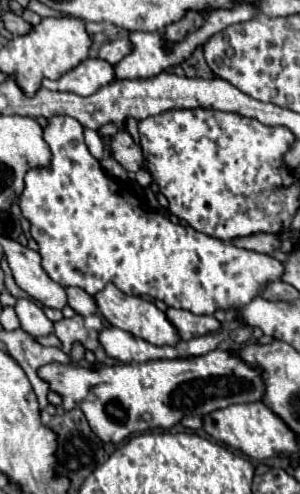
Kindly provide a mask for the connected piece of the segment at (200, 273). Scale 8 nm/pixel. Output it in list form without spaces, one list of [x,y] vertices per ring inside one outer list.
[[[54,115],[44,127],[44,141],[50,145],[52,159],[46,167],[34,167],[24,177],[24,191],[18,197],[22,217],[32,225],[32,239],[38,243],[42,267],[62,287],[80,287],[90,295],[114,283],[126,295],[150,295],[166,301],[174,309],[186,309],[196,315],[212,315],[216,309],[238,309],[260,295],[260,287],[282,275],[282,263],[270,255],[234,247],[230,241],[214,239],[192,227],[174,225],[168,217],[152,211],[138,199],[128,199],[128,191],[108,177],[98,159],[94,159],[84,143],[82,125],[66,115]]]

